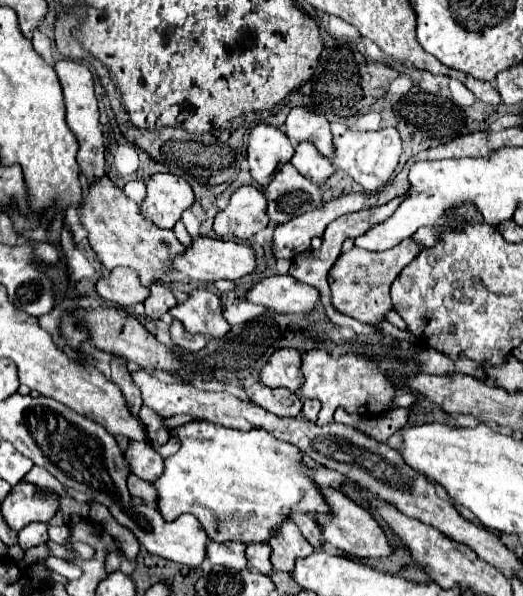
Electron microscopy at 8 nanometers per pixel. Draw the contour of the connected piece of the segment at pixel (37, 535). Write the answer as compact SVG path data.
M29 523L27 527L23 527L19 531L19 545L23 549L43 545L47 539L49 537L47 537L47 525L45 523Z

